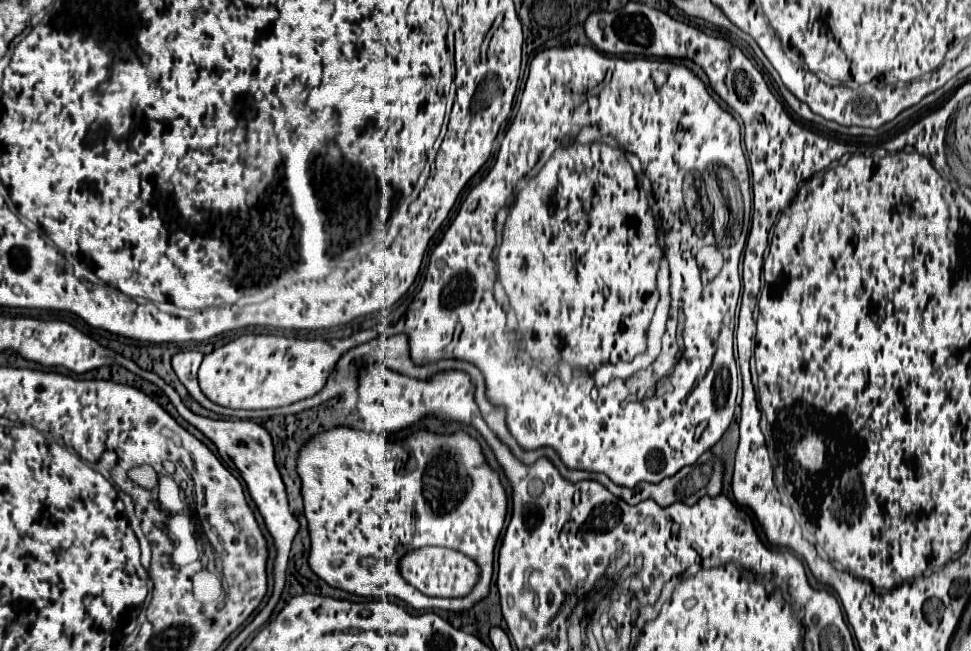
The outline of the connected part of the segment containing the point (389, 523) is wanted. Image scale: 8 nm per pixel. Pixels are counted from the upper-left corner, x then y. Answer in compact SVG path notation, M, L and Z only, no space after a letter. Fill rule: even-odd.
M336 427L316 435L300 451L298 475L302 479L304 515L308 519L308 531L312 539L308 563L328 585L374 600L396 597L416 611L466 611L488 595L494 547L506 517L506 491L500 485L498 473L488 469L478 441L466 433L458 431L454 435L434 435L420 431L398 443L391 441L387 435L372 435ZM424 545L438 545L468 553L470 559L482 569L474 589L458 599L432 599L404 583L398 575L398 559L404 553ZM370 557L374 557L374 563L362 565L362 561Z

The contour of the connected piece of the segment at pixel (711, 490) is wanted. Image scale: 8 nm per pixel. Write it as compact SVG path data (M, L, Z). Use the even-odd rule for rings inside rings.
M710 451L704 453L694 465L680 469L674 477L668 477L668 479L664 479L664 481L660 481L660 483L638 483L634 489L616 487L606 475L596 475L596 473L588 473L588 471L586 471L586 473L584 473L584 471L568 471L564 465L560 465L560 467L556 467L556 469L558 469L560 475L564 475L564 479L568 479L570 483L578 483L578 481L586 481L586 479L598 481L598 483L602 483L612 495L624 499L628 505L636 505L636 503L640 503L640 501L644 501L644 499L652 499L652 501L656 501L660 507L668 507L668 505L672 505L672 503L676 503L676 501L686 503L686 505L694 505L702 495L716 497L716 495L720 493L720 489L722 489L722 463L720 463L720 459L716 459Z

